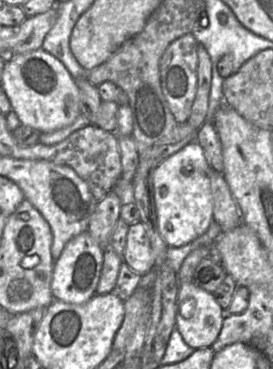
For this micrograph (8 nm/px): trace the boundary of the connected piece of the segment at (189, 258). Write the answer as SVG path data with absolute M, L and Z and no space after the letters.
M204 245L191 251L184 259L181 267L176 272L177 299L175 316L175 328L180 332L187 345L194 349L210 347L217 339L222 327L223 318L227 311L216 301L214 295L193 282L193 273L199 262L208 257L211 245Z

